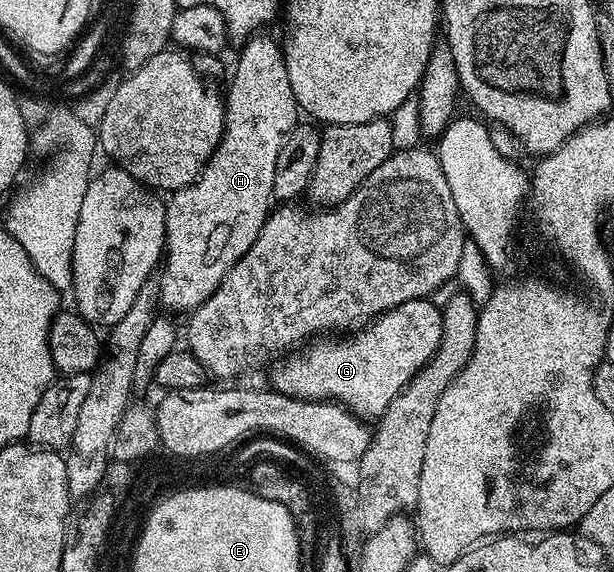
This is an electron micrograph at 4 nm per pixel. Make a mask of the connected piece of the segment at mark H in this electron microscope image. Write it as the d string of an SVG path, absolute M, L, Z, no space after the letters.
M257 32L243 43L244 51L236 62L236 71L224 98L224 135L211 160L195 182L175 191L169 197L172 199L167 199L164 208L164 253L162 269L158 274L158 302L163 309L165 306L168 310L191 312L210 300L218 284L222 284L226 272L230 272L236 261L250 252L250 244L258 240L258 232L262 232L268 215L274 209L272 189L278 152L282 152L286 136L290 136L301 121L302 111L296 104L294 88L290 88L290 72L286 72L281 43L264 33L268 32Z

